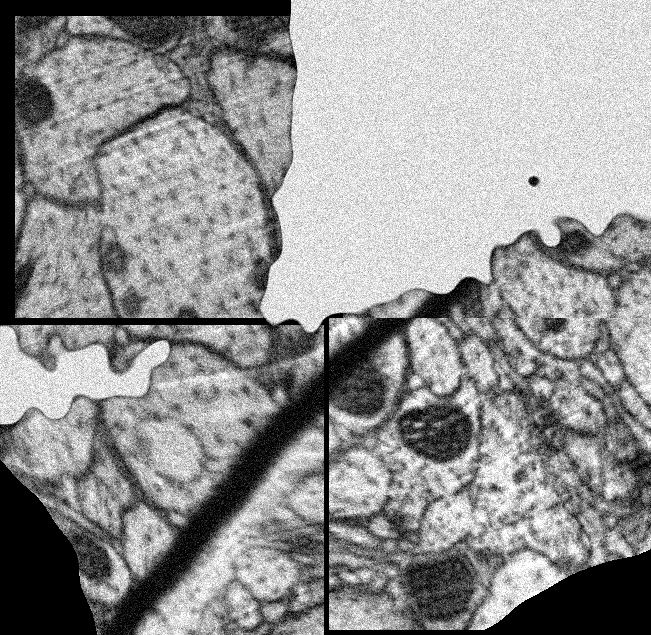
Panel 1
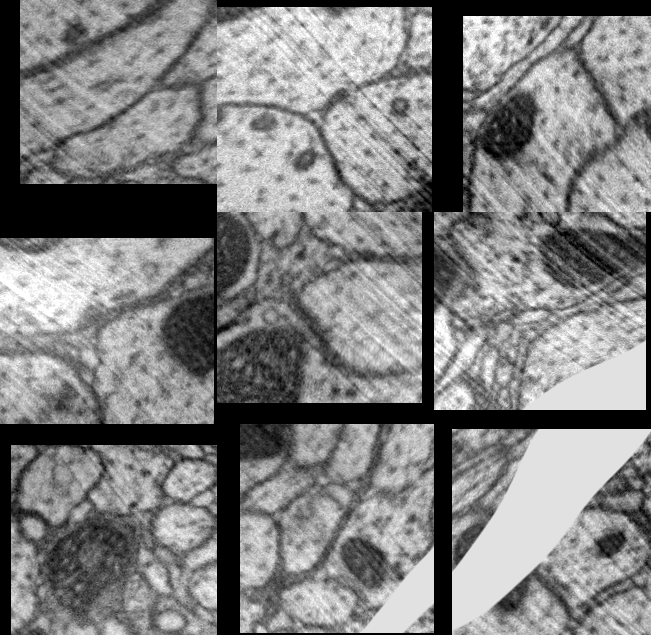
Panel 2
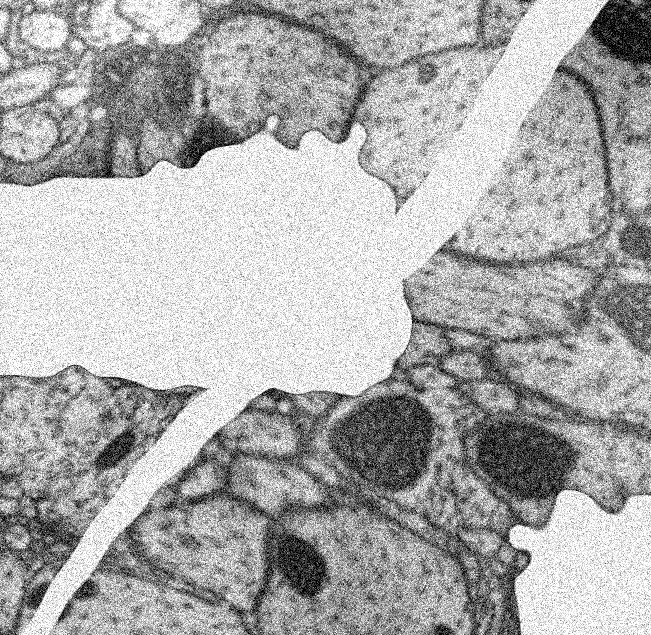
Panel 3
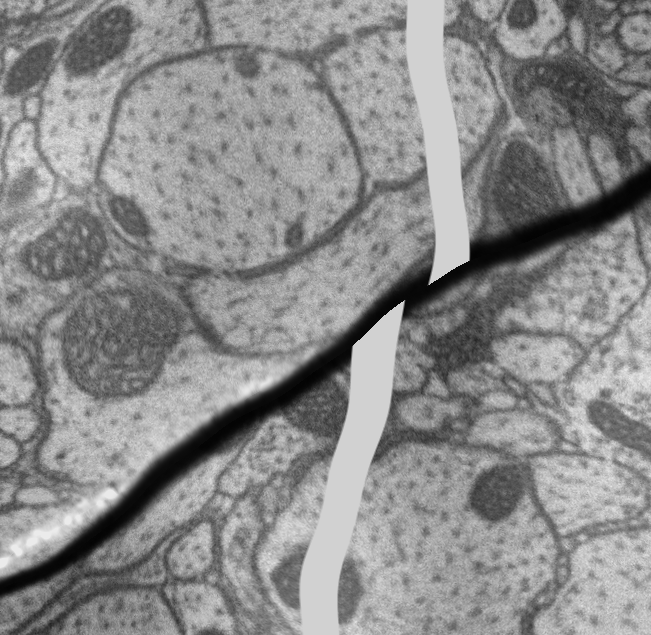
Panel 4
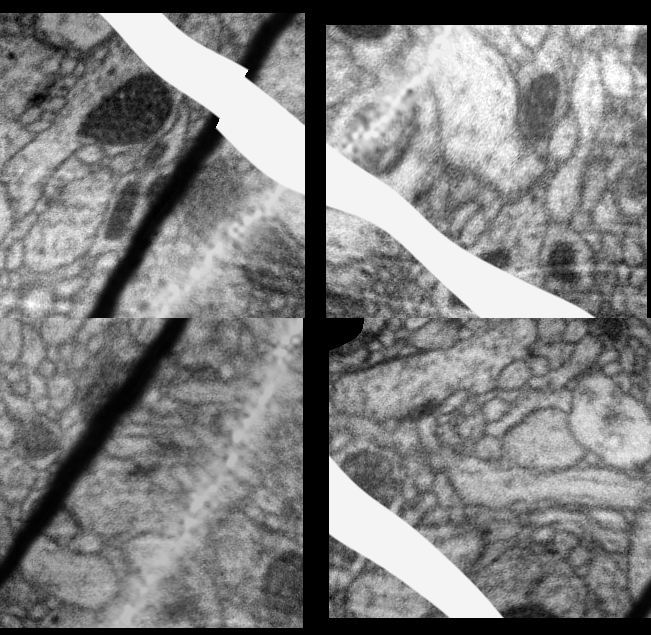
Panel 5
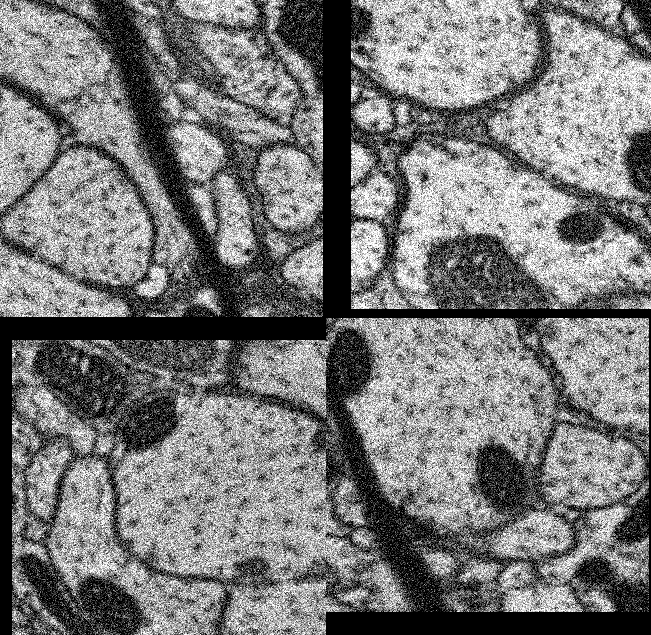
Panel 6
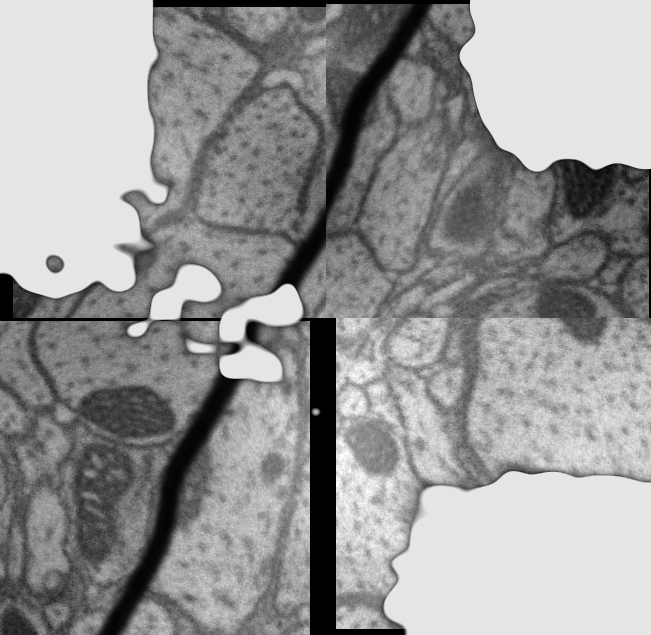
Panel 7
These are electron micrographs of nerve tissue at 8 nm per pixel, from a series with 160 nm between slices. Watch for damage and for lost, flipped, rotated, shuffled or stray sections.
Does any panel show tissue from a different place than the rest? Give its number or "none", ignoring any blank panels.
5

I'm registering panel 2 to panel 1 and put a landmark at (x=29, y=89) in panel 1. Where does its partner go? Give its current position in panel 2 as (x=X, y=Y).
(x=486, y=149)

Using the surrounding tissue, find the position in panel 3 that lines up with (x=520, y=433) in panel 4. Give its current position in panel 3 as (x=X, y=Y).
(x=227, y=471)

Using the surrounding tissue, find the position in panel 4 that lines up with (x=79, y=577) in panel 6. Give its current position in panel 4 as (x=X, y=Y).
(x=86, y=55)

